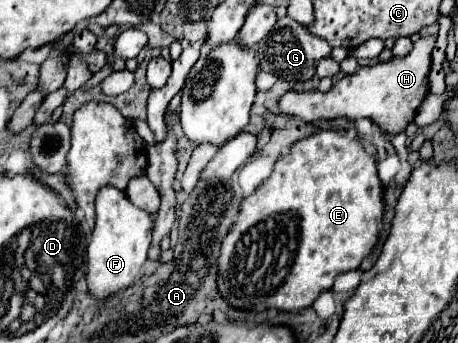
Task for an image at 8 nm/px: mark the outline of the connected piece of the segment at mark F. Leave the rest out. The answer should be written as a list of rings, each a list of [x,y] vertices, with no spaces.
[[[102,187],[96,199],[96,227],[86,247],[86,281],[88,293],[94,299],[106,301],[114,293],[132,287],[144,277],[144,263],[148,261],[148,247],[152,241],[152,223],[152,217],[134,207],[122,191],[114,191],[114,187]]]

